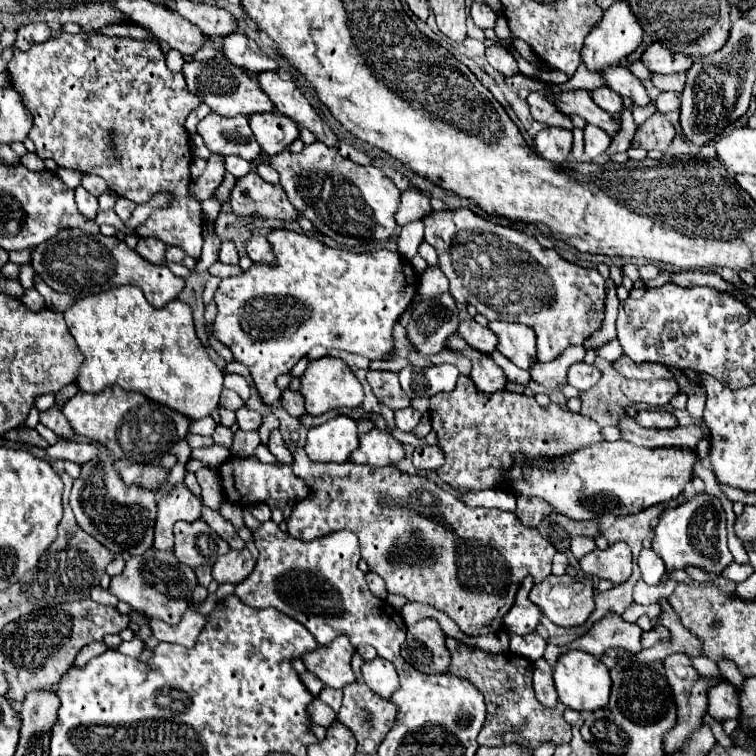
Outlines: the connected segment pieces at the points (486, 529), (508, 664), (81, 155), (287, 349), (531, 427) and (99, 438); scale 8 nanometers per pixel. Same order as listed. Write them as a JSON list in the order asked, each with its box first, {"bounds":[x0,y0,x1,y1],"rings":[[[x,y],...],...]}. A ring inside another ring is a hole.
[{"bounds":[288,449,556,637],"rings":[[[302,449],[294,451],[292,471],[304,481],[304,485],[308,485],[308,489],[312,489],[312,493],[294,507],[288,519],[288,533],[292,537],[306,541],[338,529],[356,533],[360,539],[362,559],[368,563],[372,573],[386,581],[388,593],[434,605],[450,615],[462,633],[470,637],[480,635],[484,629],[486,633],[502,631],[504,615],[510,611],[514,595],[524,577],[532,575],[534,581],[542,581],[550,575],[556,549],[544,537],[540,537],[536,529],[524,527],[512,511],[486,507],[472,509],[434,481],[418,475],[406,475],[396,467],[354,465],[350,461],[340,465],[314,463],[308,461],[308,455]]]},{"bounds":[446,637,572,749],"rings":[[[446,637],[446,647],[452,655],[450,673],[474,683],[486,699],[488,715],[478,735],[478,745],[498,747],[518,743],[526,749],[538,749],[542,743],[570,743],[572,727],[564,721],[564,705],[558,703],[554,709],[540,705],[532,689],[532,661],[526,657],[504,653],[490,655],[482,649],[472,649],[454,637]]]},{"bounds":[8,33,204,259],"rings":[[[62,33],[60,37],[50,37],[48,41],[40,43],[40,45],[32,45],[32,49],[28,51],[20,51],[14,47],[14,59],[8,63],[8,73],[10,73],[10,81],[14,85],[16,91],[20,91],[24,105],[30,109],[32,117],[34,117],[34,125],[28,133],[28,137],[34,141],[38,157],[40,159],[54,159],[60,167],[64,169],[76,169],[82,173],[92,173],[102,177],[110,191],[116,193],[118,197],[128,197],[134,203],[146,203],[148,199],[152,199],[156,193],[170,193],[172,195],[172,203],[168,207],[160,207],[154,209],[150,217],[140,225],[136,231],[140,237],[158,237],[162,239],[166,245],[174,245],[184,249],[190,257],[198,259],[200,257],[200,249],[202,249],[202,225],[204,225],[204,217],[202,217],[202,207],[200,201],[194,199],[192,195],[188,195],[188,187],[190,187],[190,163],[192,163],[192,147],[190,147],[190,135],[186,131],[186,127],[182,127],[186,123],[186,117],[200,105],[200,97],[192,95],[186,87],[184,75],[182,73],[174,73],[166,67],[164,61],[164,53],[160,49],[160,45],[156,41],[140,41],[140,39],[130,39],[130,37],[104,37],[100,33],[78,33],[78,35],[68,35]],[[110,143],[116,147],[116,151],[110,151]]]},{"bounds":[214,229,418,405],"rings":[[[288,229],[270,231],[268,241],[276,253],[278,267],[254,265],[236,277],[222,279],[214,293],[214,301],[218,305],[214,337],[234,353],[238,363],[244,363],[250,369],[250,375],[254,377],[254,383],[262,393],[266,405],[276,403],[282,395],[282,391],[276,387],[276,379],[284,373],[290,373],[292,367],[314,345],[322,345],[326,349],[344,349],[368,359],[386,359],[396,353],[392,331],[400,317],[406,313],[406,307],[410,307],[416,295],[414,281],[418,281],[418,273],[414,273],[412,265],[406,263],[400,253],[376,249],[374,253],[358,255],[328,247],[316,237]]]},{"bounds":[430,375,604,493],"rings":[[[460,375],[456,387],[450,393],[438,393],[430,397],[430,421],[432,421],[432,431],[438,437],[438,447],[442,447],[446,457],[444,465],[440,465],[436,473],[444,483],[448,483],[458,493],[482,491],[490,487],[508,491],[508,479],[504,473],[510,467],[514,467],[516,463],[514,453],[522,453],[528,461],[540,461],[544,457],[564,457],[564,453],[574,453],[576,449],[584,449],[592,443],[604,441],[602,429],[592,417],[574,413],[564,403],[562,405],[550,403],[548,407],[540,407],[534,397],[504,389],[486,395],[476,389],[470,375]]]},{"bounds":[62,385,192,463],"rings":[[[118,385],[106,387],[100,393],[78,391],[62,411],[76,435],[104,445],[112,457],[126,459],[130,463],[144,463],[162,457],[174,443],[182,441],[188,435],[192,423],[188,417],[176,413],[174,409],[154,403],[142,393],[124,391]]]}]

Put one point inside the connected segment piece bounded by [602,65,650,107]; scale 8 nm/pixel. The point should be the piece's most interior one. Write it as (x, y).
(622, 80)

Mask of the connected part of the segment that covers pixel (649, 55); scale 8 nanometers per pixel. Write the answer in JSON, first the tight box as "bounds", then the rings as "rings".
{"bounds":[640,43,692,75],"rings":[[[652,43],[642,53],[640,61],[646,65],[648,71],[662,73],[662,75],[674,75],[680,71],[688,71],[692,65],[692,57],[688,57],[684,53],[672,53],[670,49],[662,47],[660,43]]]}

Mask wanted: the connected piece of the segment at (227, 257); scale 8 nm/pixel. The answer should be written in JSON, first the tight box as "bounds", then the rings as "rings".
{"bounds":[219,241,239,264],"rings":[[[225,241],[222,243],[219,260],[224,264],[238,264],[239,255],[236,247],[232,241]]]}

